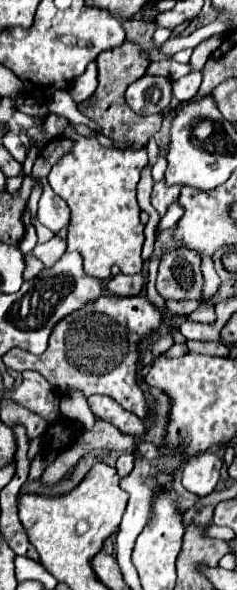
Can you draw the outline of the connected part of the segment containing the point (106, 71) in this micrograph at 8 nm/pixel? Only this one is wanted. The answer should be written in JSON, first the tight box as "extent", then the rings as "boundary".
{"extent":[77,42,162,150],"boundary":[[[123,42],[119,48],[111,48],[97,56],[97,70],[99,70],[97,92],[93,96],[89,96],[85,102],[81,102],[77,108],[79,108],[79,112],[83,112],[89,120],[93,120],[101,128],[101,134],[105,134],[107,138],[113,140],[113,148],[119,148],[119,150],[145,148],[149,138],[155,136],[161,128],[162,114],[137,116],[125,104],[125,96],[123,96],[127,86],[133,80],[143,76],[147,64],[149,64],[147,52],[143,52],[141,48],[137,48],[135,44],[129,44],[129,42]]]}

